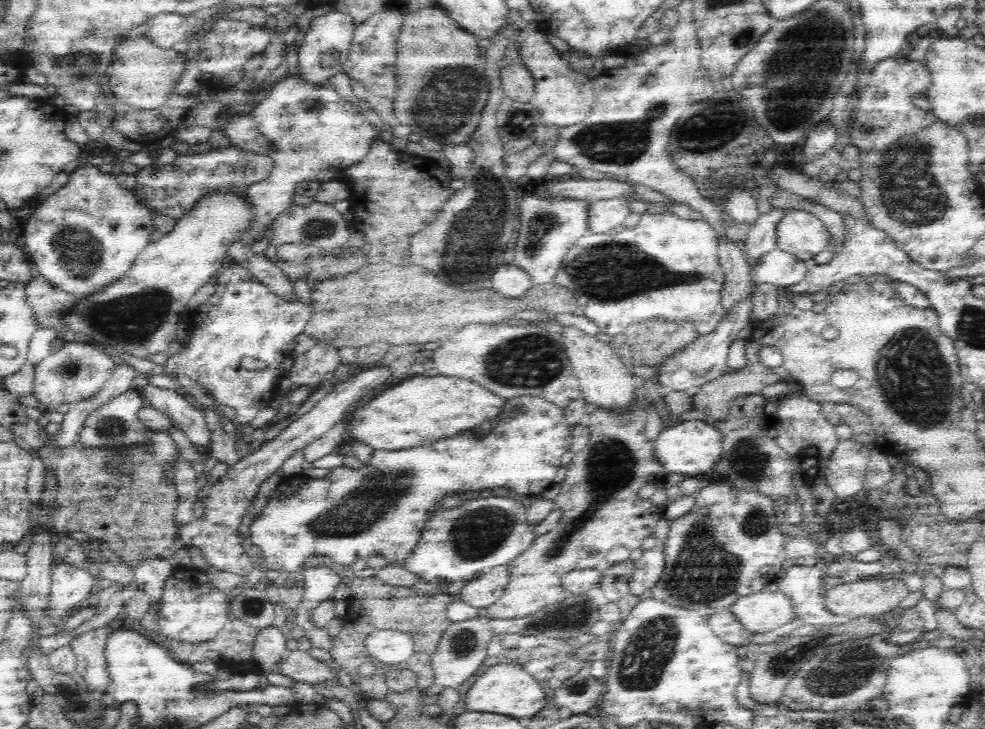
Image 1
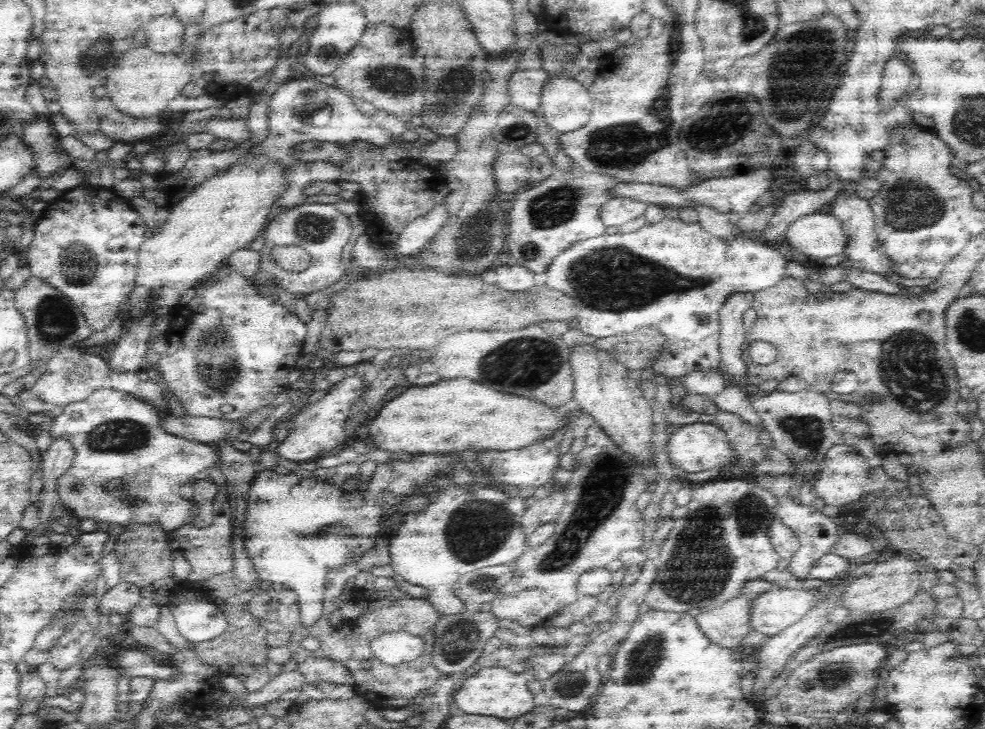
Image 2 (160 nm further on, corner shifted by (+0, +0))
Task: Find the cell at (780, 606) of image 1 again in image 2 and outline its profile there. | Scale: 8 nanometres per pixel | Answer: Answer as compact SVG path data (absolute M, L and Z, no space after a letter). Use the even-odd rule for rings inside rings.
M779 585L755 598L750 613L751 628L774 636L796 624L819 599L815 589L792 589Z

